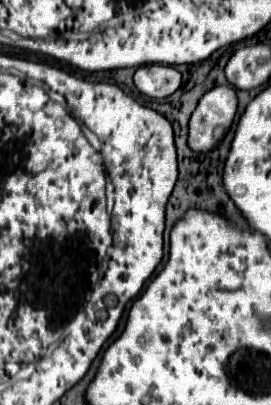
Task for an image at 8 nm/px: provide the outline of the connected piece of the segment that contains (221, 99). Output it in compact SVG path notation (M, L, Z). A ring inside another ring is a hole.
M232 86L208 90L188 122L188 146L194 152L214 150L230 130L238 112L238 96Z

